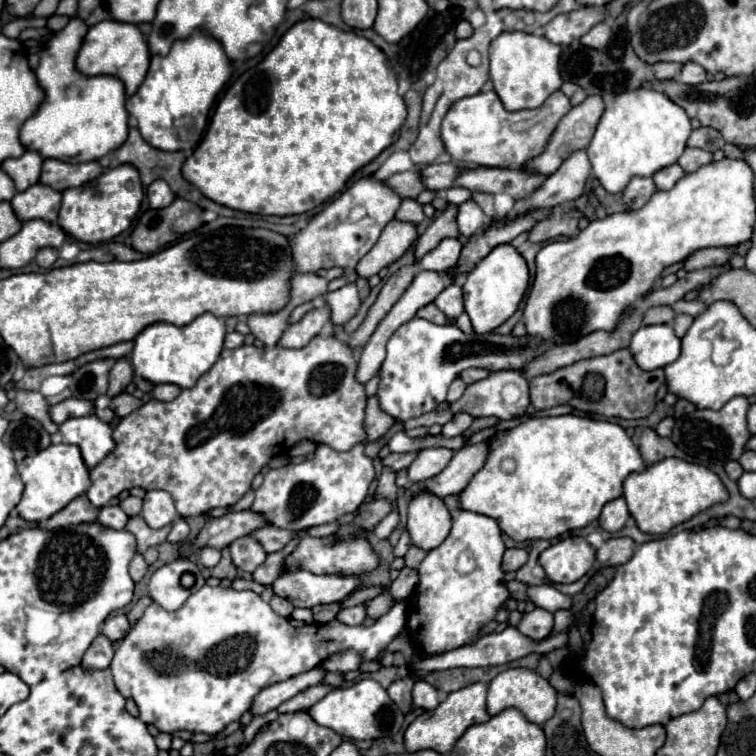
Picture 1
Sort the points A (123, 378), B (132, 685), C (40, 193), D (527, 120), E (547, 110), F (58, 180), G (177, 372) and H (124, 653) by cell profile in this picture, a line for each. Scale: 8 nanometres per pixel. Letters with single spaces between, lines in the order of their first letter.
A
B H
C
D E
F
G

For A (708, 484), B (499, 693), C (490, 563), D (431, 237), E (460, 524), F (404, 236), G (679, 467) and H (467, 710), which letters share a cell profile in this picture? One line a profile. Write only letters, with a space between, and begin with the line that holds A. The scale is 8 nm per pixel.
A G
B
C E
D
F
H

